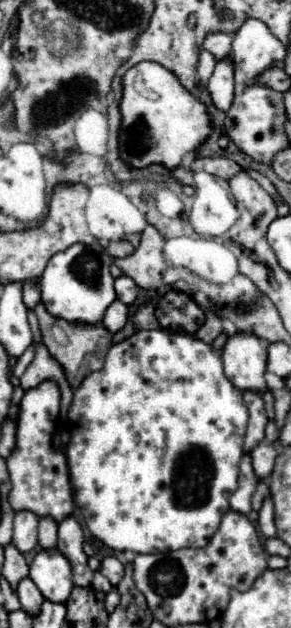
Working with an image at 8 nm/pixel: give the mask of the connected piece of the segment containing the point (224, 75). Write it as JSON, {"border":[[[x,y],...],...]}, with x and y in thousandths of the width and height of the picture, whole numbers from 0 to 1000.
{"border":[[[794,89],[766,92],[746,99],[725,127],[711,134],[725,156],[739,162],[739,169],[766,178],[787,175],[787,159],[801,159],[801,137],[808,137],[808,115],[801,115],[801,96]]]}

